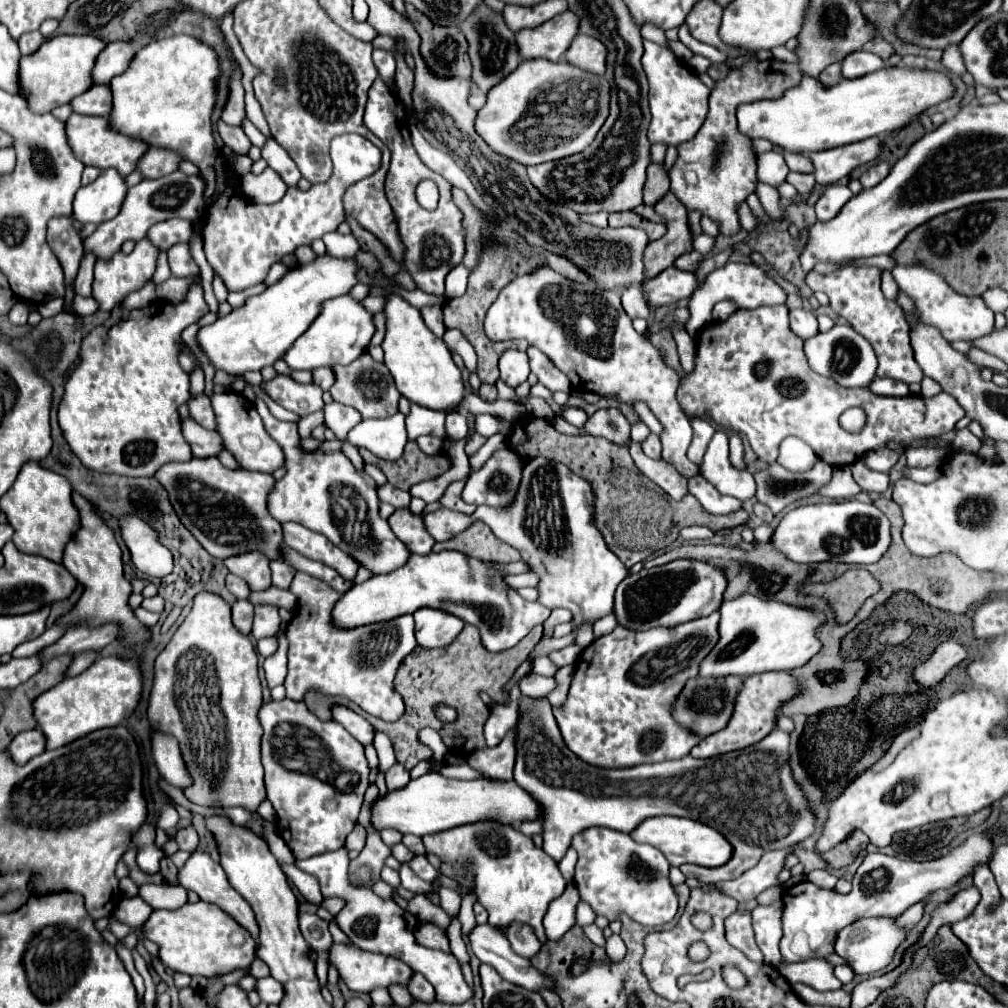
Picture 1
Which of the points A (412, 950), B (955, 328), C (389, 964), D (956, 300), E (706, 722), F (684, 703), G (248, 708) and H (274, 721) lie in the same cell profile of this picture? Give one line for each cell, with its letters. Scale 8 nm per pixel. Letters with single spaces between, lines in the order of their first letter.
A
B D
C
E F
G
H

